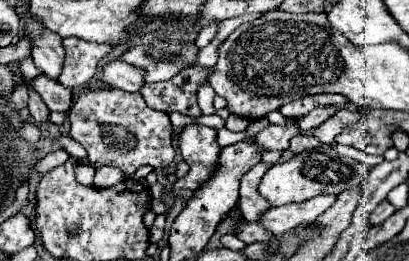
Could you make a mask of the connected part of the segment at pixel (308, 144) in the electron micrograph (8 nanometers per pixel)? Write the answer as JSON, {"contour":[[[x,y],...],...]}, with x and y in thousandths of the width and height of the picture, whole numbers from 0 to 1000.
{"contour":[[[751,506],[751,513],[726,513],[726,521],[711,536],[707,575],[716,575],[721,590],[731,590],[731,582],[770,575],[770,567],[780,567],[780,559],[785,559],[785,544],[780,544],[760,506]]]}

